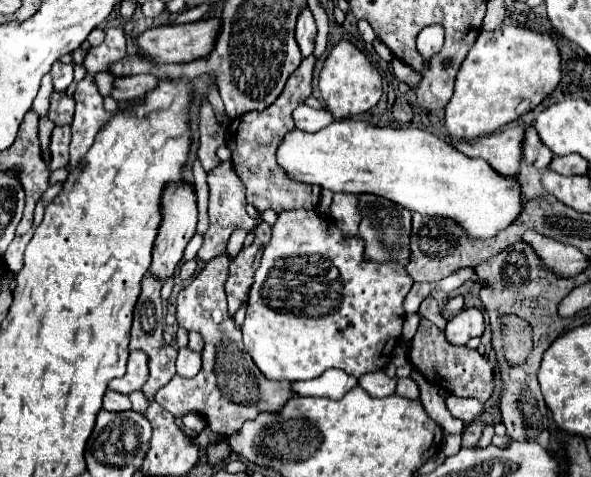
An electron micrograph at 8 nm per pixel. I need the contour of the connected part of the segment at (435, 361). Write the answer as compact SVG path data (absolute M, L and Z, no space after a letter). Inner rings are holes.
M420 315L420 325L418 325L418 331L412 339L408 361L428 381L432 379L432 383L442 387L446 393L462 395L462 397L474 397L474 399L486 403L494 391L492 363L486 357L482 357L478 351L472 351L468 347L456 347L456 345L448 343L444 337L444 331L438 329L424 315Z

